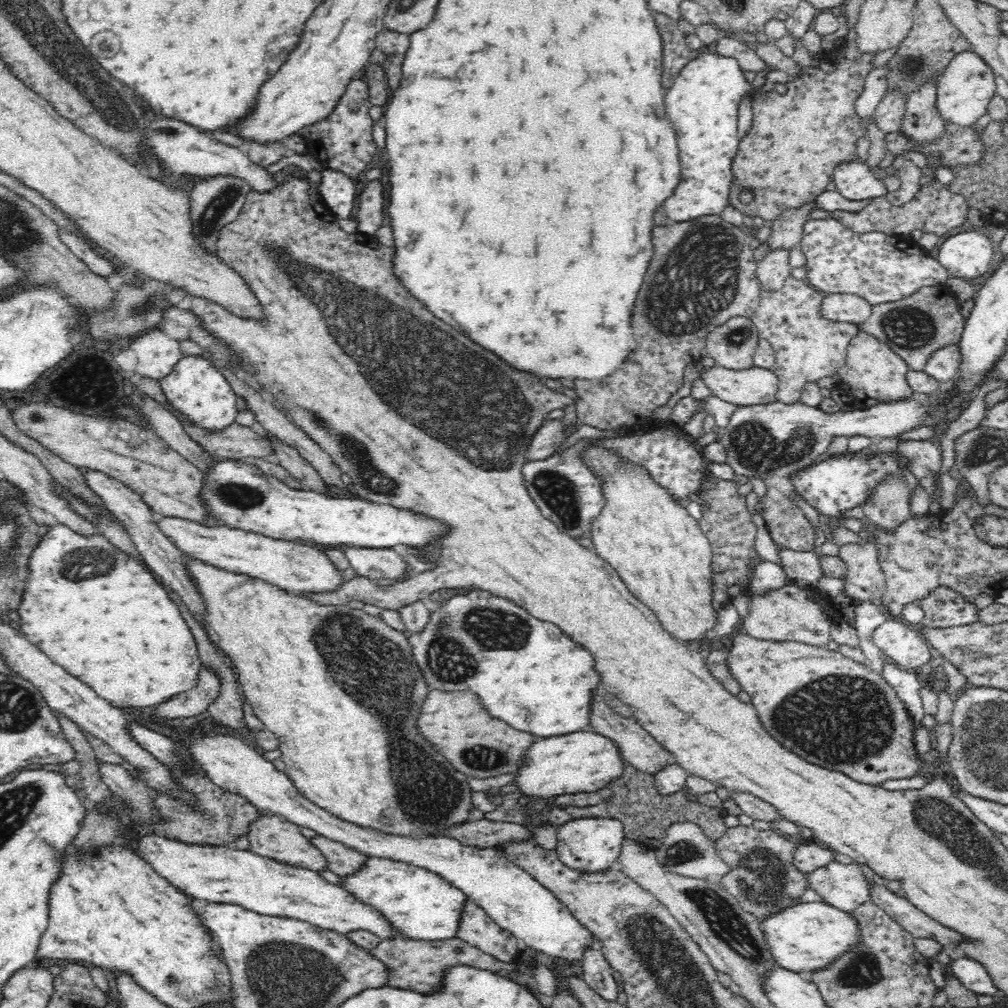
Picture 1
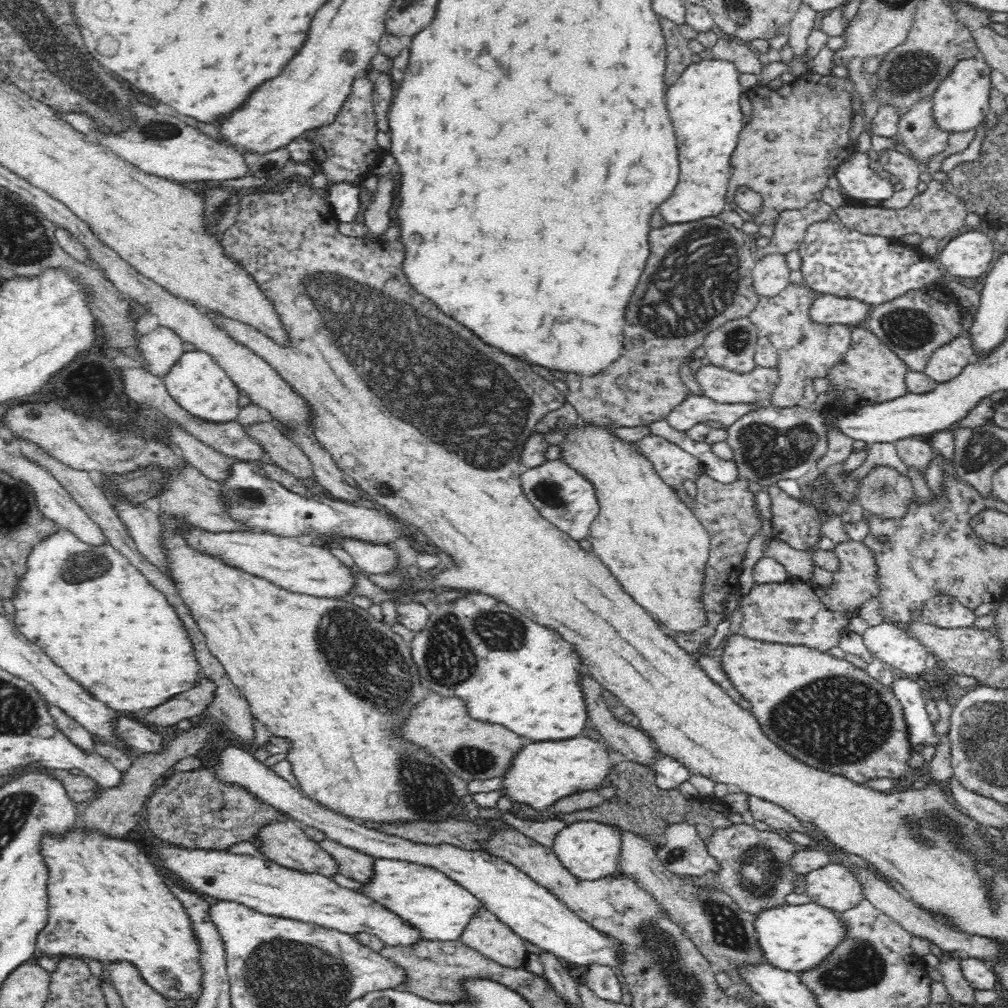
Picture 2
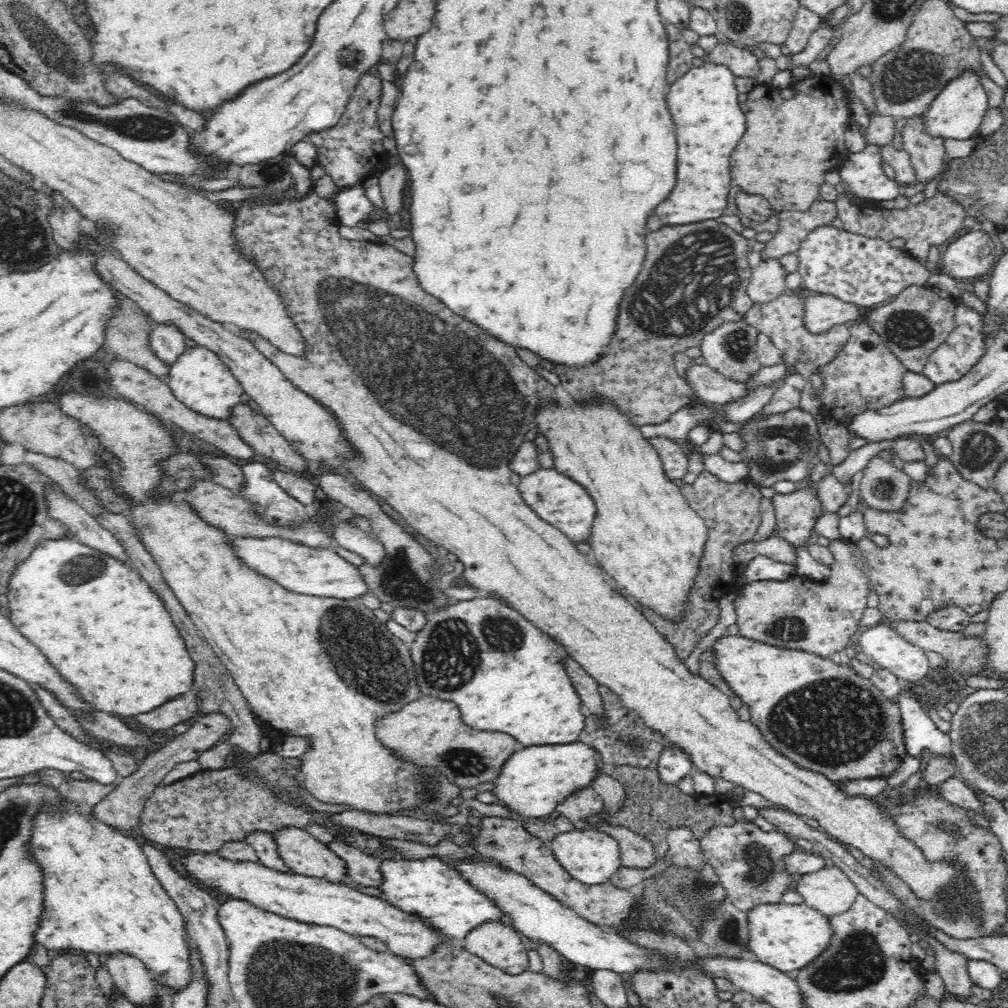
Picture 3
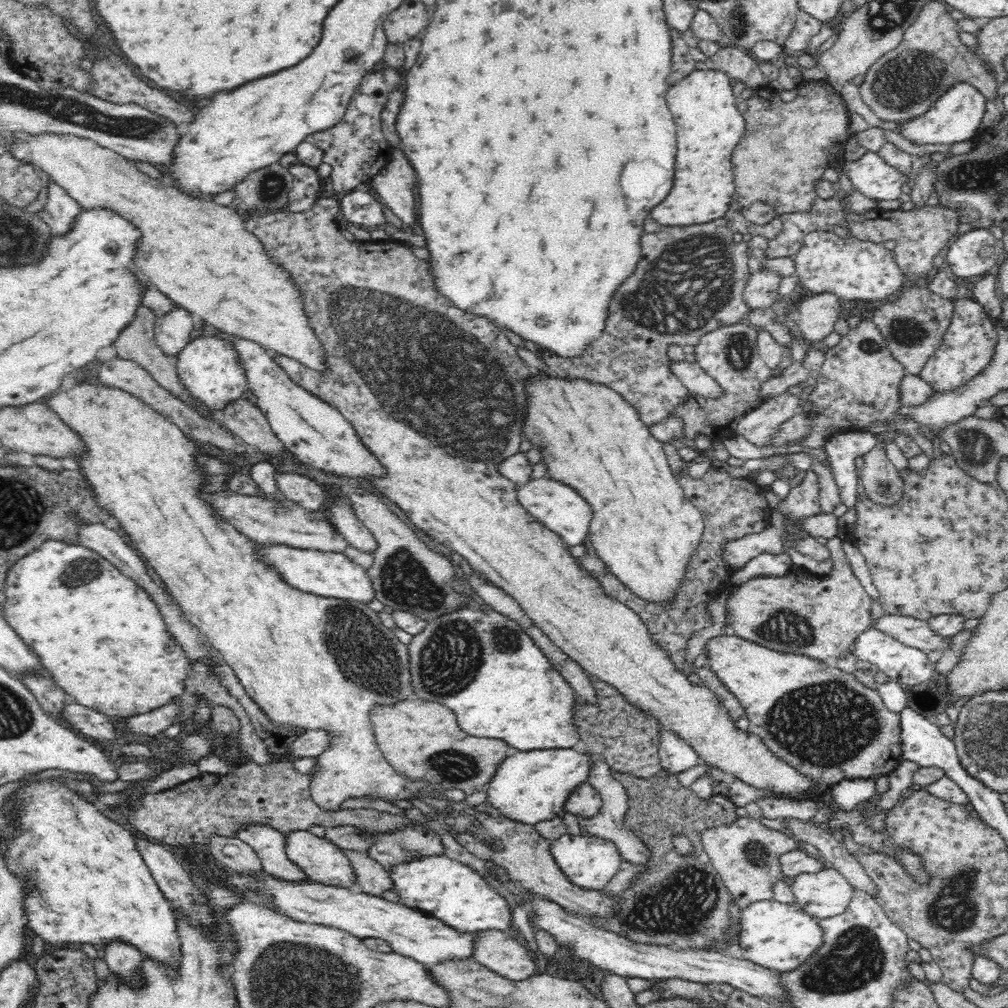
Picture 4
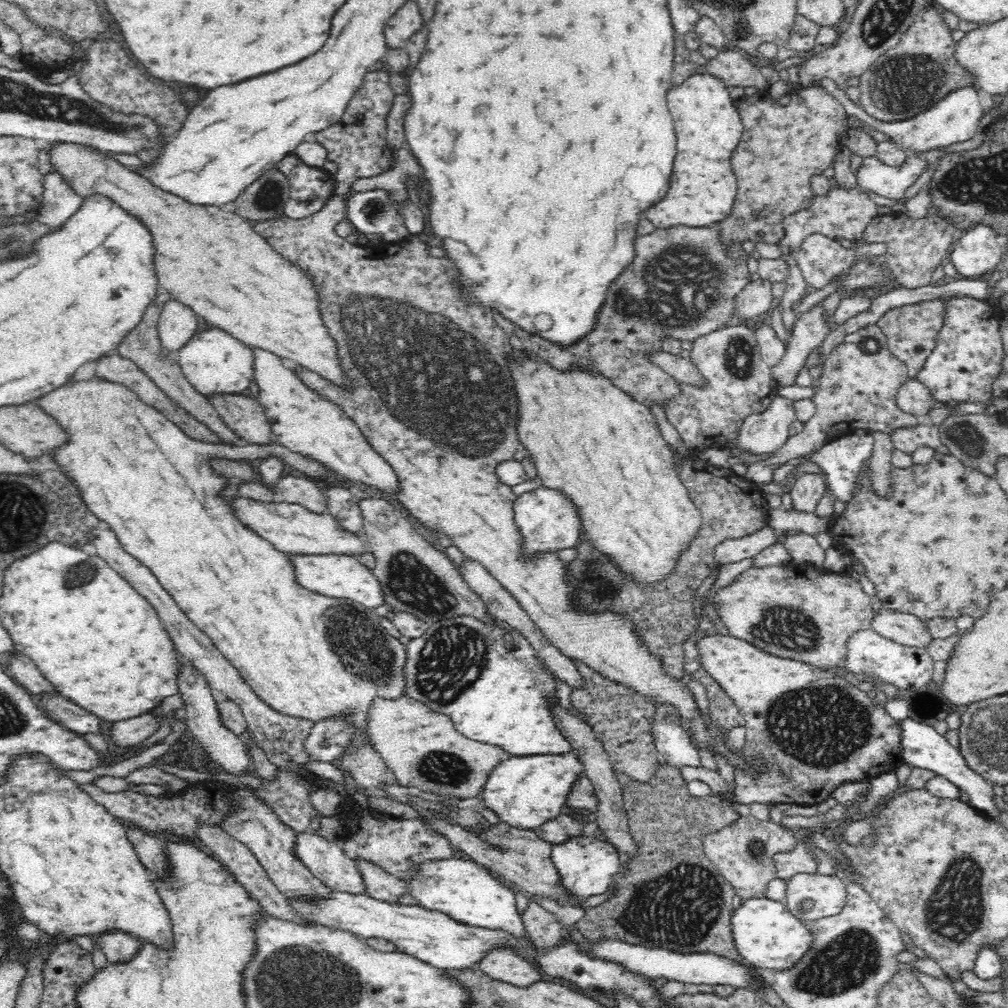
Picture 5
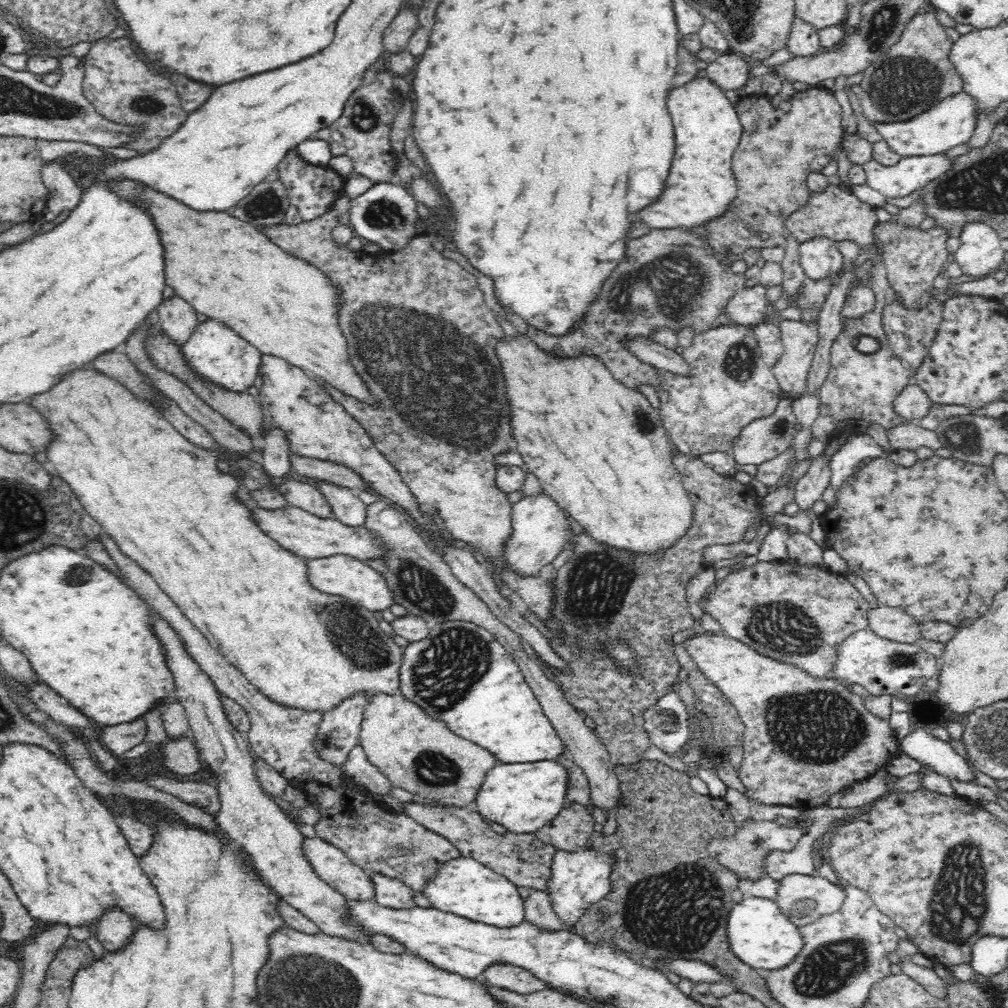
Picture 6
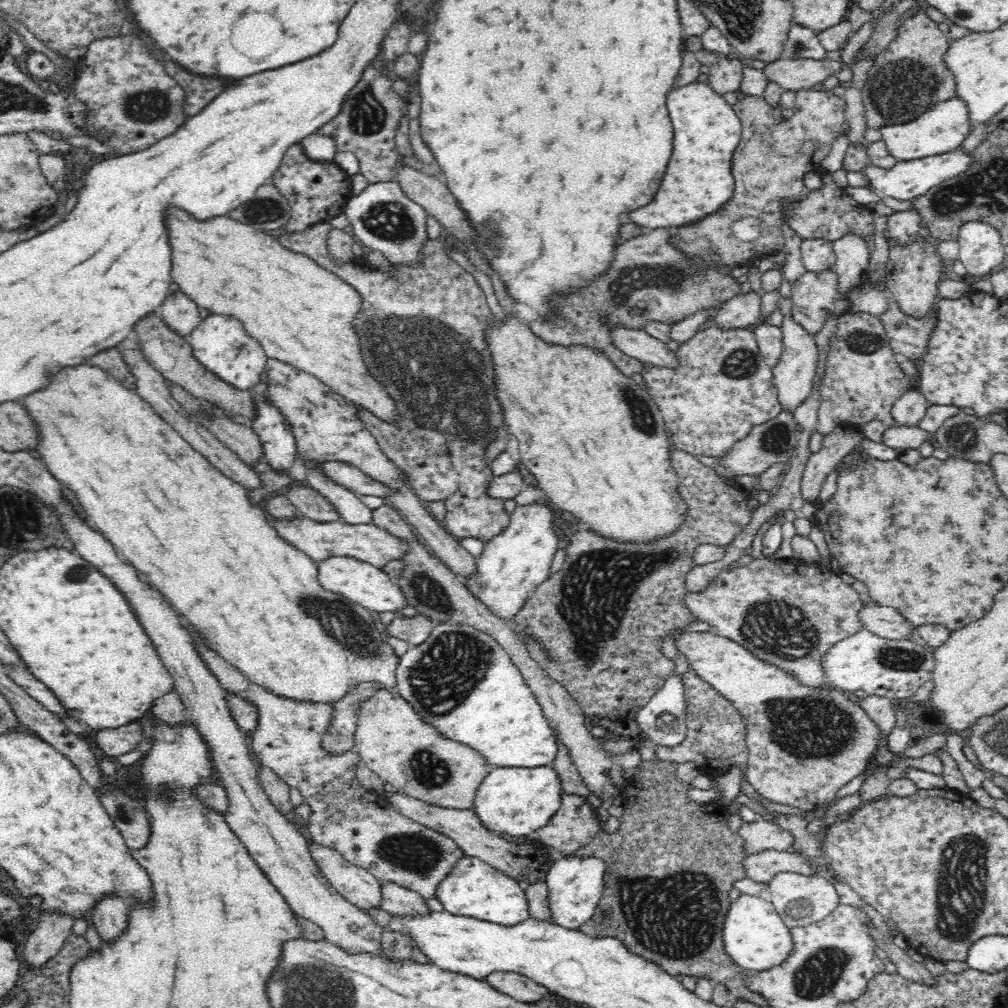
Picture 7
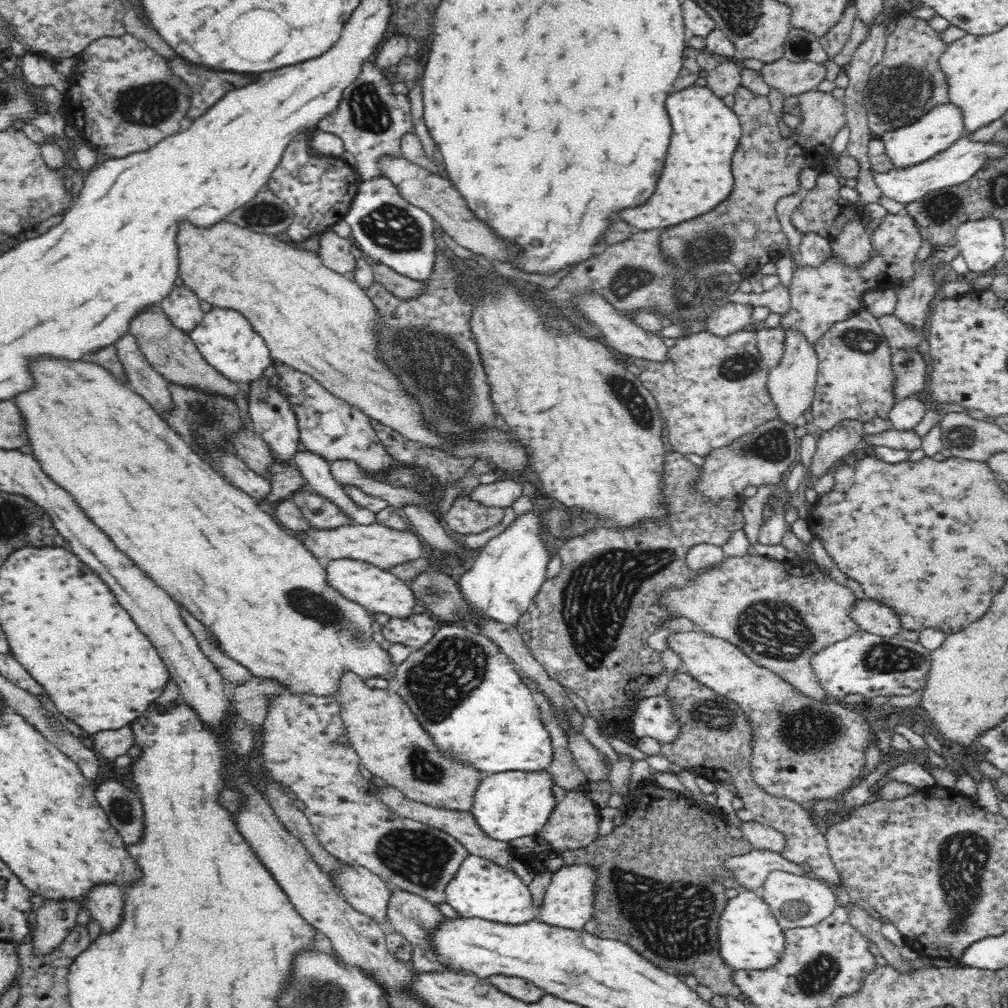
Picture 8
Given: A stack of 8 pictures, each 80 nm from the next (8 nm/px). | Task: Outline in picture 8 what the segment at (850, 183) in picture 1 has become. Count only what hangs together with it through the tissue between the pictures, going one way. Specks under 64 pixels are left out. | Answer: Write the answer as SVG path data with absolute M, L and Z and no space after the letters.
M964 136L962 140L958 140L948 150L931 156L928 160L923 160L910 166L894 167L886 172L874 172L874 170L871 170L871 175L879 190L882 191L883 196L908 204L924 197L930 191L968 180L978 169L986 164L990 157L998 157L1004 153L1005 148L999 146L999 144L991 144L989 141L974 141Z

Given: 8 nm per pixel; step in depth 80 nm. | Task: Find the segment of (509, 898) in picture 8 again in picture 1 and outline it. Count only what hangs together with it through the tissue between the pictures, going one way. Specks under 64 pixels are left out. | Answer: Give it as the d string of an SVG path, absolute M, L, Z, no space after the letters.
M366 857L360 868L349 875L342 875L337 885L371 910L375 910L385 920L385 924L394 933L398 933L398 937L407 940L438 941L456 937L461 908L464 899L468 899L461 890L454 888L434 872L407 862L378 857Z

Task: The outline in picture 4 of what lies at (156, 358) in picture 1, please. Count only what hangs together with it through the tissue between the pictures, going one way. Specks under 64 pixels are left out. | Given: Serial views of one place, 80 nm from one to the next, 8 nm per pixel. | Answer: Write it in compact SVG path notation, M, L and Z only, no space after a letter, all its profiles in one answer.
M183 307L157 318L153 326L155 341L166 357L178 356L178 353L191 342L194 337L192 326L195 319L196 317Z

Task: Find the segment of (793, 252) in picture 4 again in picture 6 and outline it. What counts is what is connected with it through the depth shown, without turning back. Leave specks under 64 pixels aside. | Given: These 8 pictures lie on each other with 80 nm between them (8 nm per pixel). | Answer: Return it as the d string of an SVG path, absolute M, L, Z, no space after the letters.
M830 184L824 192L812 193L808 204L790 214L784 225L798 244L806 242L810 237L824 235L835 243L851 240L864 248L873 244L875 224L876 207L870 206L868 202L862 202L851 190Z

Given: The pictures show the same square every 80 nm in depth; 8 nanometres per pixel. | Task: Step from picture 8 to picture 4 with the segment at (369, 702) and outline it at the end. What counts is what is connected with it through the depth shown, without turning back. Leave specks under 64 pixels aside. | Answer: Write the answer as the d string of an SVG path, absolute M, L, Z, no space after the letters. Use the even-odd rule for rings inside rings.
M402 702L398 706L376 708L371 724L378 746L386 760L400 772L414 778L424 778L448 790L458 788L466 794L484 790L498 766L520 749L497 737L470 736L456 720L456 714L438 702ZM458 758L458 760L456 760ZM462 758L462 760L460 760ZM470 758L470 760L466 760Z

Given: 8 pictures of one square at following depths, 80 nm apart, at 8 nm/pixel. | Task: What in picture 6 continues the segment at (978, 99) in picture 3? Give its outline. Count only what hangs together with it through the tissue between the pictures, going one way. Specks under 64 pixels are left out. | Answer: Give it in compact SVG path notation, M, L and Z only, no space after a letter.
M969 92L954 93L939 100L934 107L919 116L906 121L871 122L892 151L900 156L938 155L967 142L976 128L979 107L976 97Z

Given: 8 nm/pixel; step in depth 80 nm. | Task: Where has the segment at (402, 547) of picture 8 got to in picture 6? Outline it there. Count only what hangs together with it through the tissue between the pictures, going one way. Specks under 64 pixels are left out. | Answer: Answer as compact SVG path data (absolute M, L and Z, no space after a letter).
M256 502L244 503L250 512L252 523L274 540L280 548L303 557L304 559L326 558L332 555L346 555L365 561L380 557L383 546L371 538L366 527L348 527L333 517L320 517L306 509L294 505L284 505L280 508L269 509Z

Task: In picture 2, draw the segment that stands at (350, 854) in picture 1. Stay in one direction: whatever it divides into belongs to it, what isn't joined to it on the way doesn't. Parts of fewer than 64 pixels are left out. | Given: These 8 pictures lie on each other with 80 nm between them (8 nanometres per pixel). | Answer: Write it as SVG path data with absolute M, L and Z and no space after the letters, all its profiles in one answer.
M330 839L317 841L318 846L325 850L335 862L335 870L342 876L352 878L352 880L367 881L371 875L373 860L366 853L355 851L353 848L346 848L343 844Z

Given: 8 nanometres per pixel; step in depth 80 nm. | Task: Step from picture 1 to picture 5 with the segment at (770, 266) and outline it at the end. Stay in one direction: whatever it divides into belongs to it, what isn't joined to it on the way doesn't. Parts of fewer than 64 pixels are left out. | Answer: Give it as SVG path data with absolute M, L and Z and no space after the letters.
M772 280L750 281L737 296L736 317L740 322L754 324L758 319L766 319L773 305L778 301L772 294Z

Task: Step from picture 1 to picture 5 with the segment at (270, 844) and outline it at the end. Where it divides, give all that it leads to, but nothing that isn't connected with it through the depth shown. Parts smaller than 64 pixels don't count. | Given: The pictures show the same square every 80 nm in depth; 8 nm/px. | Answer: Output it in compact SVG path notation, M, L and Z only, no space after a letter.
M310 831L295 834L293 856L299 860L326 888L350 893L366 893L356 863L344 852L344 848L331 840Z

